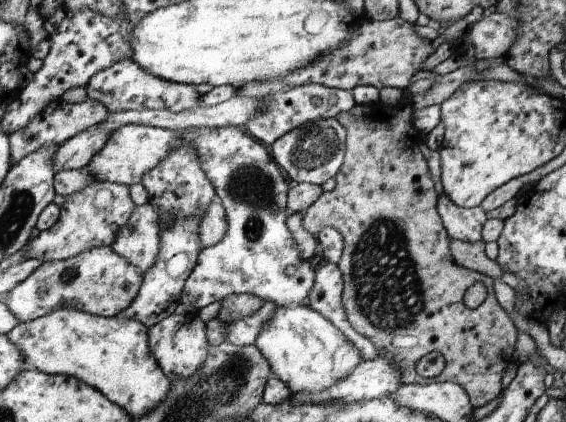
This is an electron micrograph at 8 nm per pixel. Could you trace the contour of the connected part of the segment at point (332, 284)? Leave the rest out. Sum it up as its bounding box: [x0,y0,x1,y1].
[308,263,378,360]

